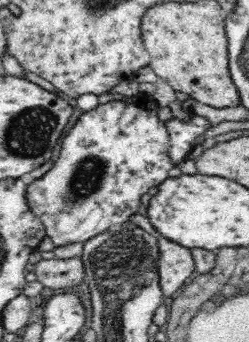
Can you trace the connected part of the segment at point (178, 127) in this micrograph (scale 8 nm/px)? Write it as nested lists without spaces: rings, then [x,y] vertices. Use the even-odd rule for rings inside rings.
[[[190,114],[189,122],[182,121],[177,116],[166,121],[166,130],[170,139],[169,157],[175,166],[186,160],[197,145],[197,137],[209,129],[211,129],[209,121],[196,114]]]

